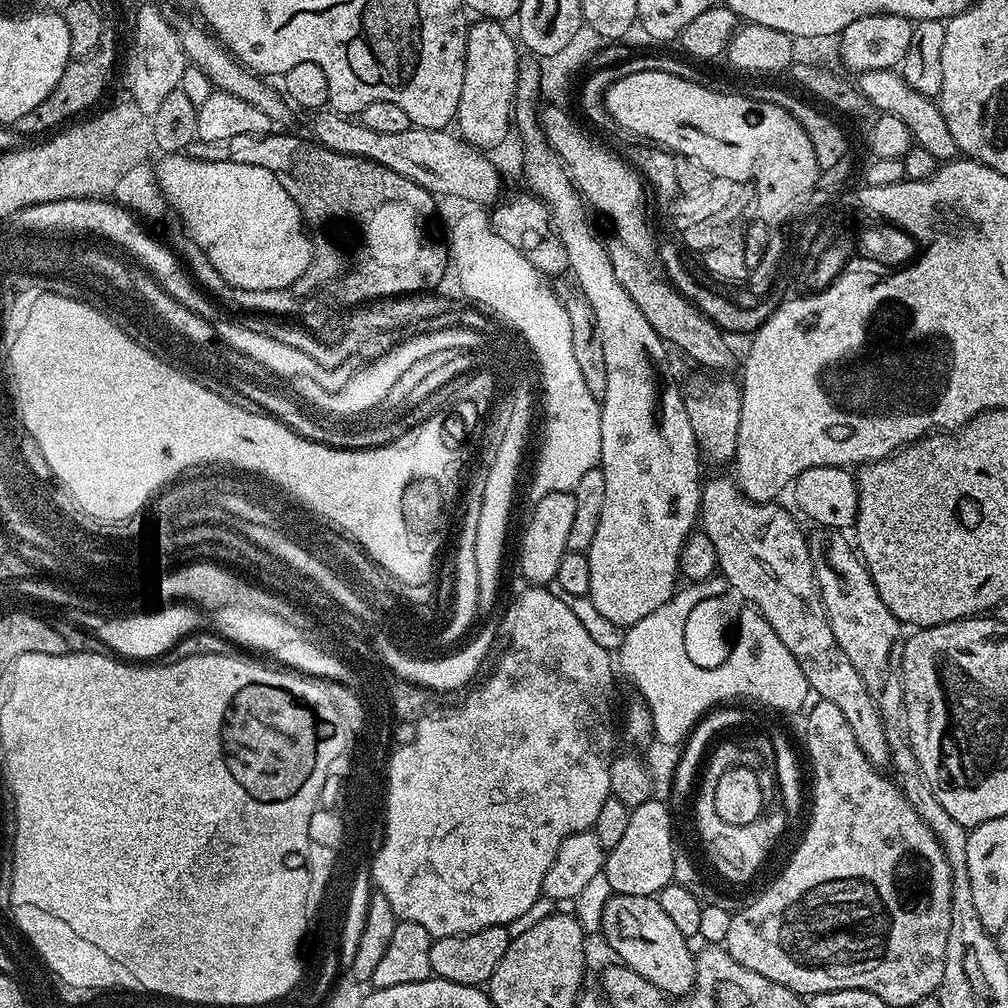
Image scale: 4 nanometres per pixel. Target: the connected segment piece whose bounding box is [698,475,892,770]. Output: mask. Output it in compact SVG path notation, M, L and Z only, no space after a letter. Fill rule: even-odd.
M728 475L703 481L700 489L698 524L713 543L717 552L718 572L726 581L727 587L736 588L738 594L742 594L745 601L759 612L762 618L766 618L766 622L770 622L782 646L786 646L786 650L794 654L798 666L802 666L802 674L806 674L809 689L819 699L834 702L834 706L838 706L838 710L846 714L846 722L850 722L850 731L854 733L854 742L858 742L858 750L862 750L862 754L866 754L868 761L876 768L887 769L892 763L892 755L890 742L886 742L884 719L880 717L880 708L876 705L870 690L866 690L866 682L862 682L858 670L854 670L850 658L846 658L842 646L838 646L834 630L830 630L830 622L826 618L824 603L816 585L812 552L808 548L809 537L804 536L799 522L780 505L780 502L763 504L746 498L746 494L737 486L735 479Z

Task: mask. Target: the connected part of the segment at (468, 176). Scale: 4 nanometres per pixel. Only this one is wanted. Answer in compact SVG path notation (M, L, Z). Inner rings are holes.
M316 110L311 116L310 136L316 143L338 154L350 154L378 162L386 166L386 170L394 170L394 174L410 178L437 198L453 196L456 200L469 200L472 204L487 206L495 205L501 199L500 172L492 165L488 157L491 155L467 144L455 131L413 126L402 130L402 134L382 134L339 112Z

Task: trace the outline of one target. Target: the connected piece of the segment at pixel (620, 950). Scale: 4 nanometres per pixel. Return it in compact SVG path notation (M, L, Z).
M613 894L602 910L599 931L604 934L605 942L616 951L615 959L642 974L646 982L654 982L658 990L672 998L682 998L692 991L696 982L696 961L693 949L688 949L689 937L674 926L656 896Z

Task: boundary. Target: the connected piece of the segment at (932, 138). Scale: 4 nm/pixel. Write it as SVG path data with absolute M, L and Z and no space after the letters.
M886 68L861 72L858 76L858 86L877 113L893 112L895 116L902 118L902 122L910 126L913 141L919 147L930 150L930 154L934 154L937 162L957 159L958 149L954 137L950 135L950 130L946 126L946 118L942 118L939 103L931 96L918 94L918 90L914 90L914 86L906 83L899 71Z

